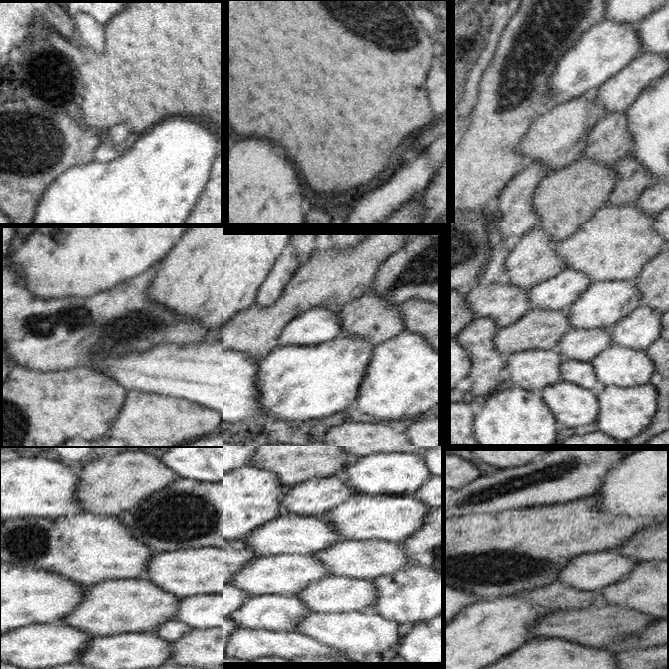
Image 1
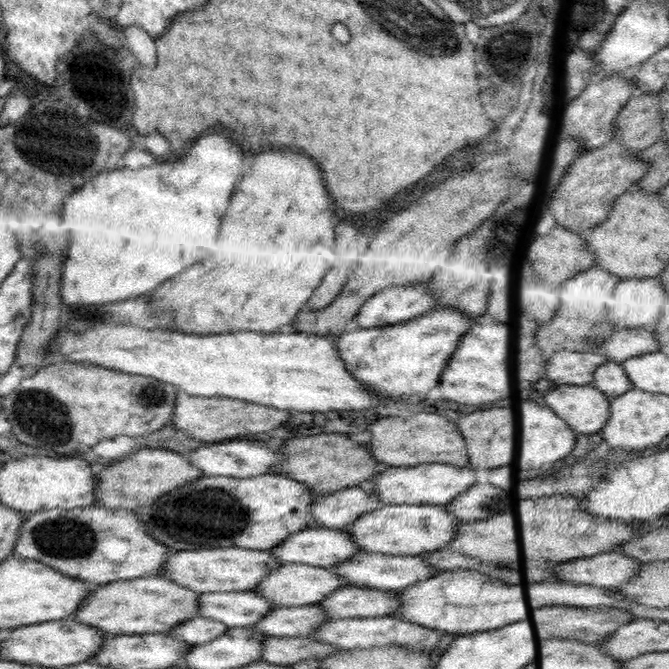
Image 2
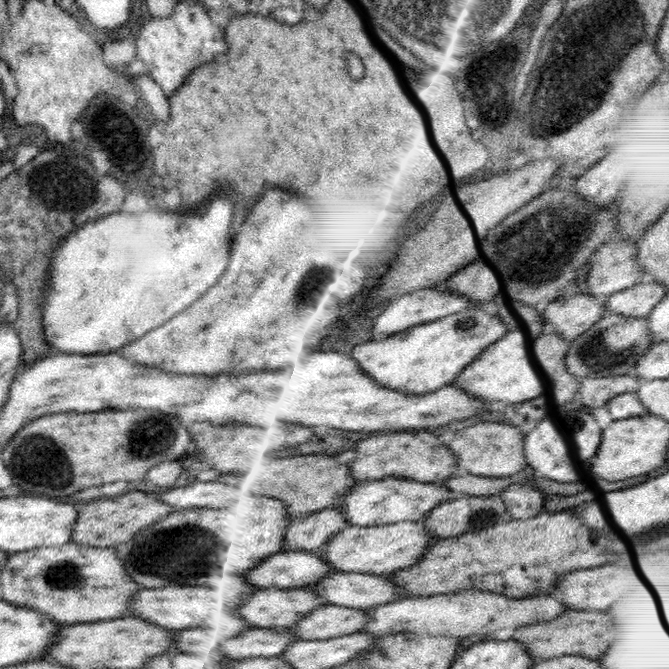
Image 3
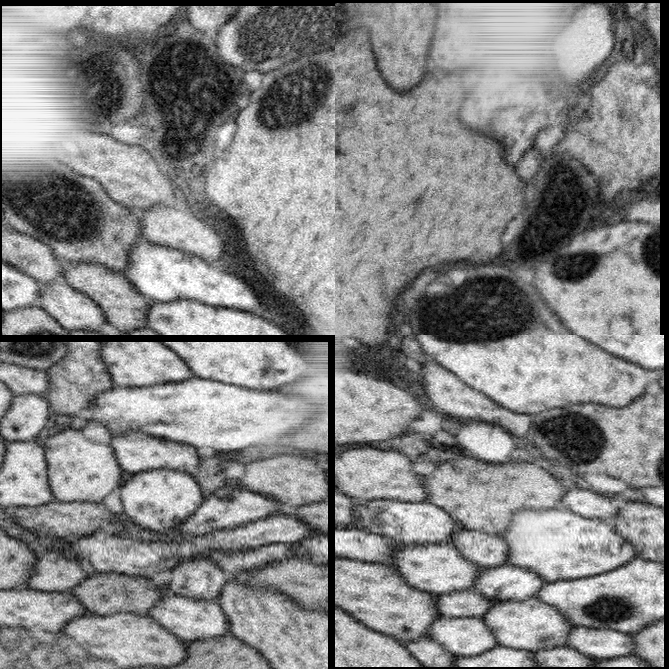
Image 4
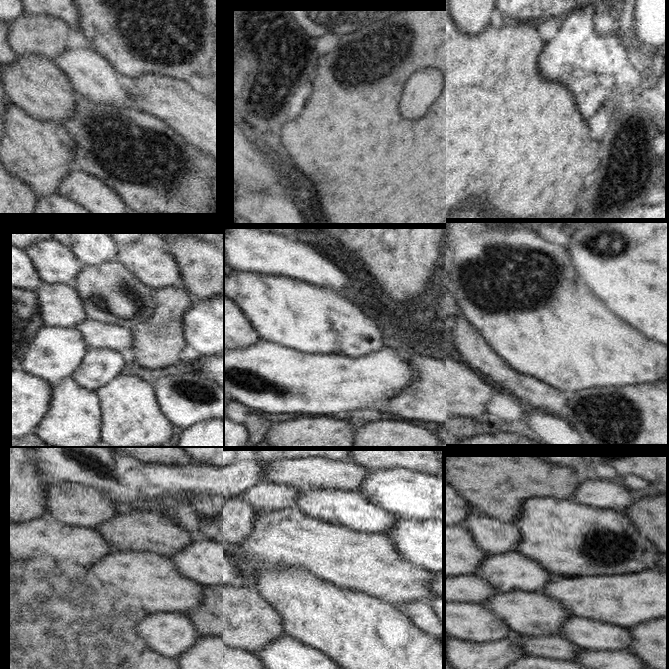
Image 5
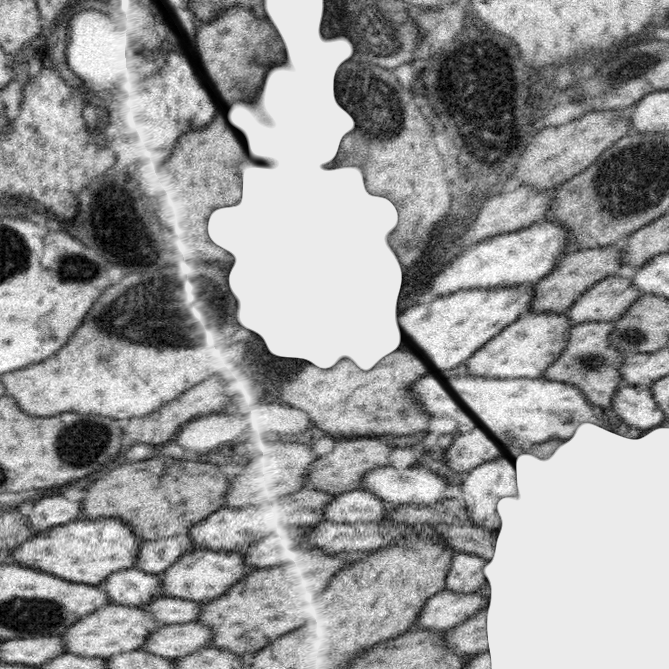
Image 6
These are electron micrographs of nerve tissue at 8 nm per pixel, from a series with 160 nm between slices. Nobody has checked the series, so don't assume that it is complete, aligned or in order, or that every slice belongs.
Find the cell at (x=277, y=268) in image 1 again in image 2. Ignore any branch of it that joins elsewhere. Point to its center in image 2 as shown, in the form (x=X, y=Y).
(x=334, y=281)

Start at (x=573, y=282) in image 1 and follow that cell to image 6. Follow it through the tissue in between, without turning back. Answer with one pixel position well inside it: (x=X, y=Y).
(x=667, y=274)

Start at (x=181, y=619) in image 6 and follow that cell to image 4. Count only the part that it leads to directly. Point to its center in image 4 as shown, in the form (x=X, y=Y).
(x=468, y=604)

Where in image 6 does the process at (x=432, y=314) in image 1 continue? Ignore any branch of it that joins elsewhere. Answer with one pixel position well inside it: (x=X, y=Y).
(x=577, y=271)

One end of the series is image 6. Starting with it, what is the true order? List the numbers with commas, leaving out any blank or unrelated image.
6, 4, 5, 3, 2, 1

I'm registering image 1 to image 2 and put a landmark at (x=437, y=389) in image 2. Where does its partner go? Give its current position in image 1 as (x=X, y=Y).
(x=367, y=397)

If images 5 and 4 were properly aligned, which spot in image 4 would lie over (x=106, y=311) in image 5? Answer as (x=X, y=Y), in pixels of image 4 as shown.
(x=38, y=362)

